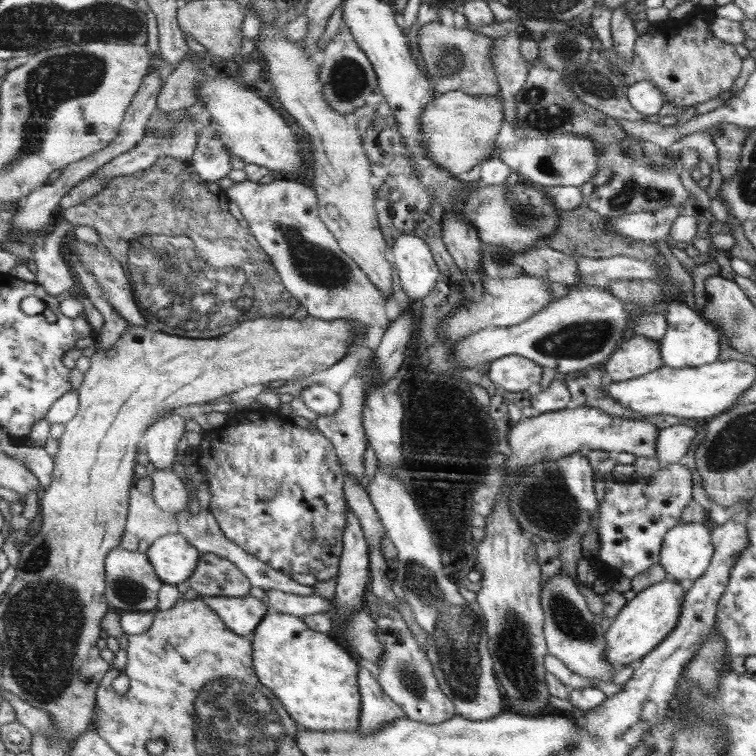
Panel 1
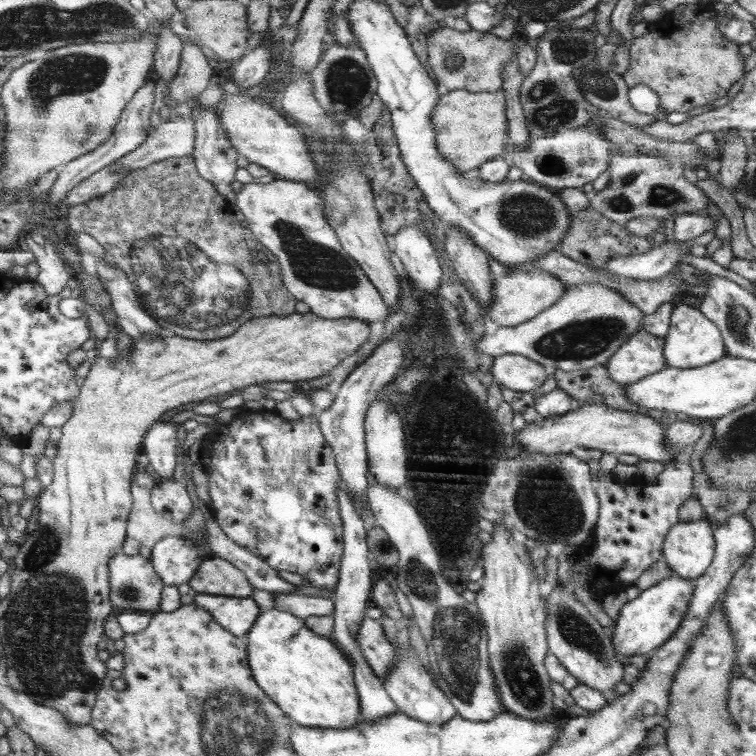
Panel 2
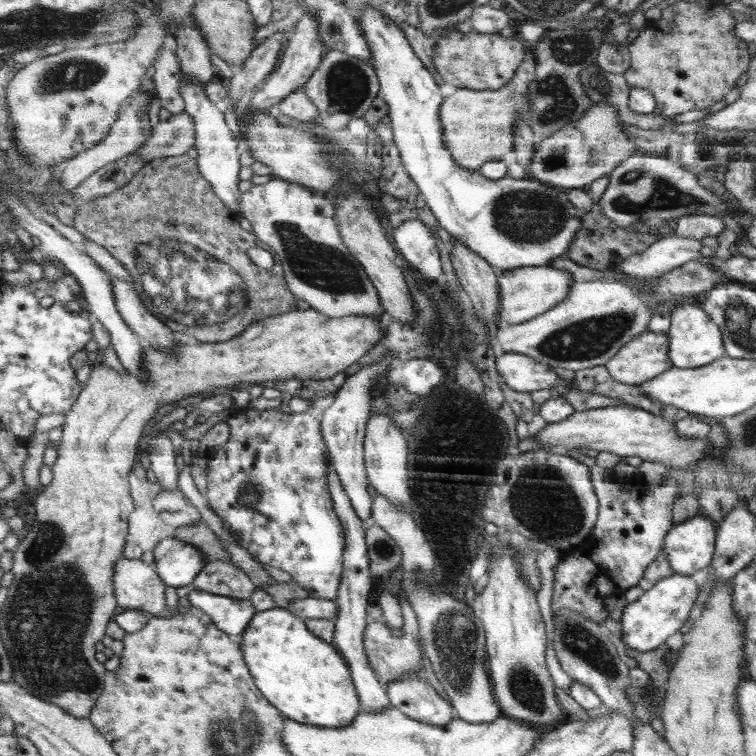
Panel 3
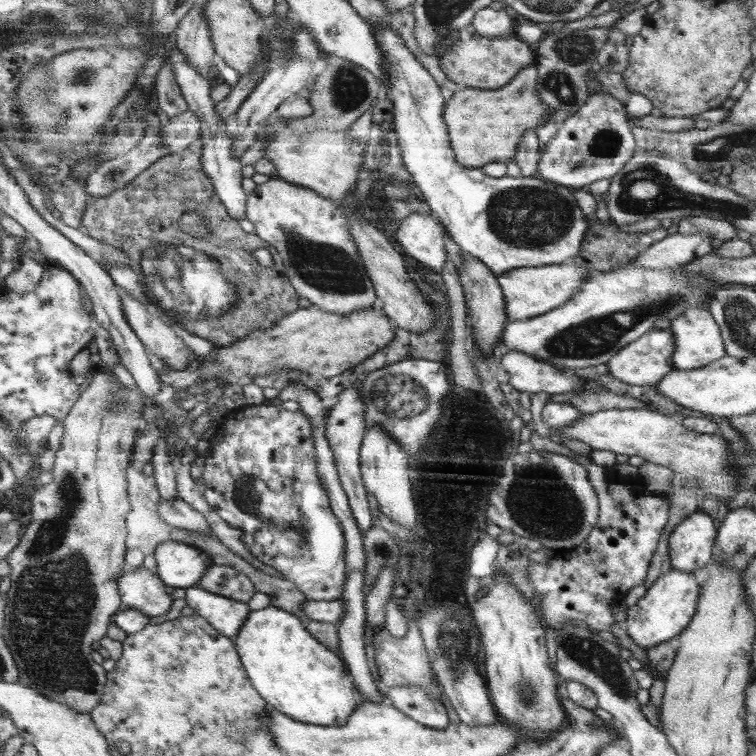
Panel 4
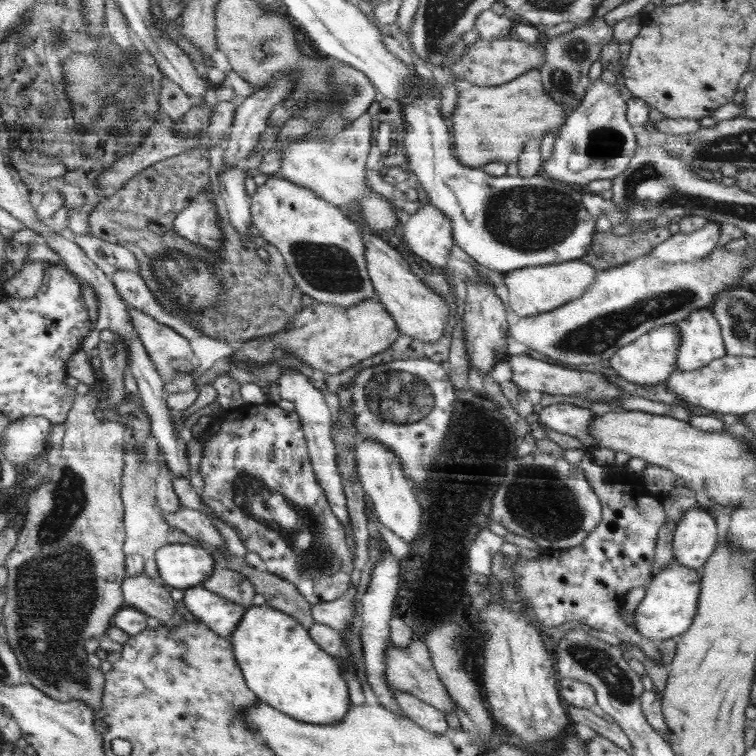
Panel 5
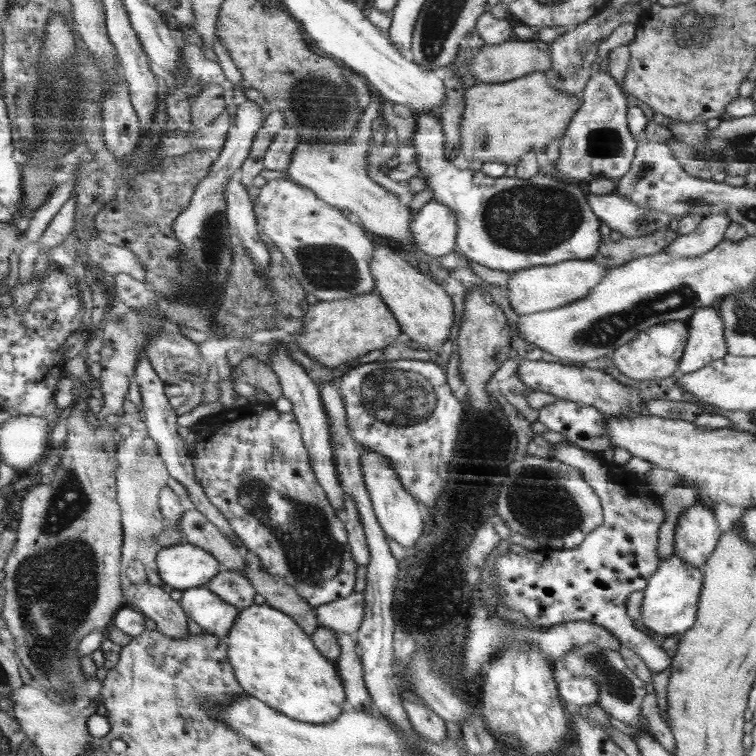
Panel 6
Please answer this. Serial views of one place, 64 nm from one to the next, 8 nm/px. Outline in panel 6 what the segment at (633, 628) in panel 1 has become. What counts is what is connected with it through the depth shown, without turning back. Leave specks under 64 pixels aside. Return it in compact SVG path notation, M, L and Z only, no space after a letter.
M670 556L661 562L660 569L649 578L644 590L644 602L641 607L642 622L656 635L667 639L672 635L686 633L697 622L701 591L704 589L704 571L685 562L679 556Z

